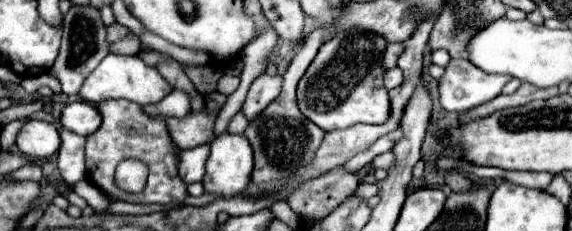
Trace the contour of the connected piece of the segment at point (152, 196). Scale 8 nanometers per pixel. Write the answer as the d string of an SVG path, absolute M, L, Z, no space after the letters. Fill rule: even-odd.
M104 100L104 102L96 104L96 108L102 114L102 126L94 134L90 134L88 140L86 140L86 168L88 168L90 182L96 184L100 190L104 190L104 192L108 192L108 194L112 194L112 196L116 196L118 200L124 200L124 202L134 202L134 204L182 204L184 198L188 196L186 194L186 184L178 178L178 158L176 158L178 148L172 144L172 140L170 140L170 136L164 128L164 122L160 118L146 116L142 112L142 106L132 104L130 100ZM126 158L138 158L144 164L148 164L148 168L150 168L146 188L138 194L128 194L114 184L114 170Z

